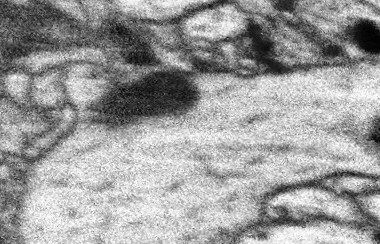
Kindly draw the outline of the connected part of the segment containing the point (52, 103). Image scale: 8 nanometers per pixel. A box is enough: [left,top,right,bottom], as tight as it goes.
[30,66,66,111]

